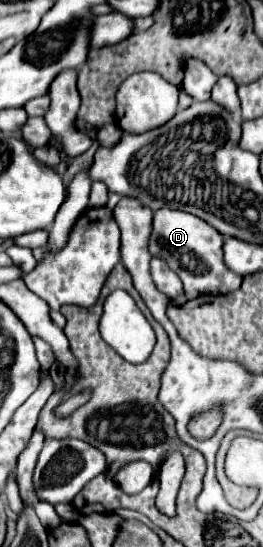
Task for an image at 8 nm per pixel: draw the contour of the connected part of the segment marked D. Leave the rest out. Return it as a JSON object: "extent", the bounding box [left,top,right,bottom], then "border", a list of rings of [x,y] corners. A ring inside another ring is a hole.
{"extent":[150,208,242,298],"border":[[[162,208],[154,212],[150,254],[162,258],[180,276],[188,298],[196,298],[198,294],[220,296],[240,288],[242,278],[230,272],[230,268],[226,268],[222,258],[224,254],[222,246],[224,246],[224,236],[216,228],[206,224],[202,218],[170,208]]]}

